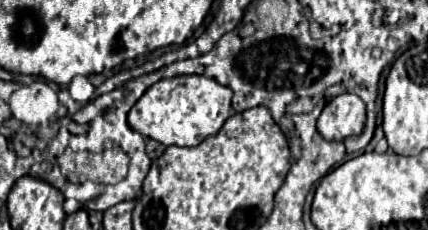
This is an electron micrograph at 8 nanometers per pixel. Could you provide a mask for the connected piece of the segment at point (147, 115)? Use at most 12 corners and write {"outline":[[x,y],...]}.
{"outline":[[205,76],[153,84],[129,110],[139,134],[197,146],[231,116]]}

